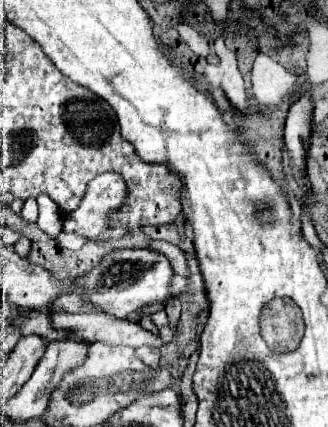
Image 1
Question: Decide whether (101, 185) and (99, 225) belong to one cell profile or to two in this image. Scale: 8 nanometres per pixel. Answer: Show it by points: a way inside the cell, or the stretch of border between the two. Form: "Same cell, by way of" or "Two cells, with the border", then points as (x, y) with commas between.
Same cell, by way of (92, 200), (98, 218)

